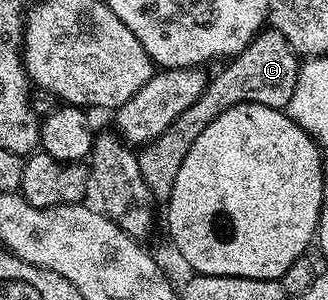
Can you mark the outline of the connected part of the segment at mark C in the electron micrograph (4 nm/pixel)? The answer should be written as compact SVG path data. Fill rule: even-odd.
M273 28L263 29L255 34L240 53L234 55L225 63L226 66L218 75L207 81L204 92L196 100L196 104L184 108L164 132L160 132L158 138L152 139L137 151L140 172L144 172L144 180L148 188L154 193L155 199L169 199L172 192L172 184L176 184L176 172L180 172L180 164L184 164L184 156L188 156L188 148L196 144L200 132L216 120L228 108L245 102L255 102L271 106L274 110L282 110L288 100L292 100L292 91L296 89L296 76L300 65L299 55L295 54L293 48Z

